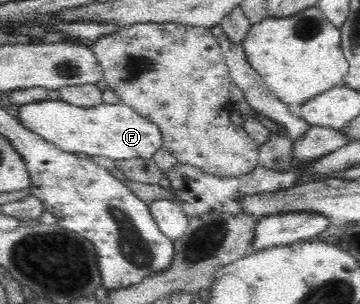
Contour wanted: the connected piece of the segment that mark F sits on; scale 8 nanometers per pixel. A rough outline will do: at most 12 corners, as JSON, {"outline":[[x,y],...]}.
{"outline":[[123,104],[22,105],[18,122],[62,151],[153,159],[162,132]]}

